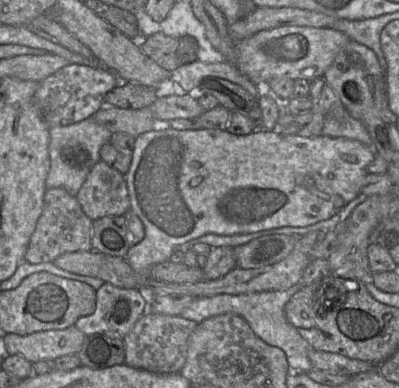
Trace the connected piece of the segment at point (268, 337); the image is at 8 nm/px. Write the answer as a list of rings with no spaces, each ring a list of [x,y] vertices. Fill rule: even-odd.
[[[299,283],[280,291],[263,291],[244,294],[219,294],[209,297],[198,297],[188,307],[186,307],[180,316],[200,323],[205,319],[234,313],[243,317],[253,332],[263,341],[271,346],[280,348],[286,355],[289,368],[294,371],[307,372],[312,368],[308,359],[308,350],[311,347],[298,333],[297,329],[287,320],[285,306],[291,297],[302,288]]]

